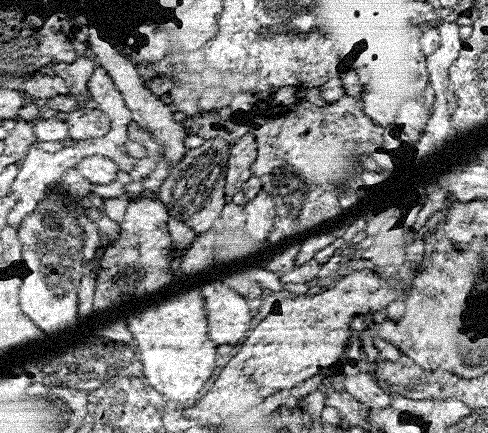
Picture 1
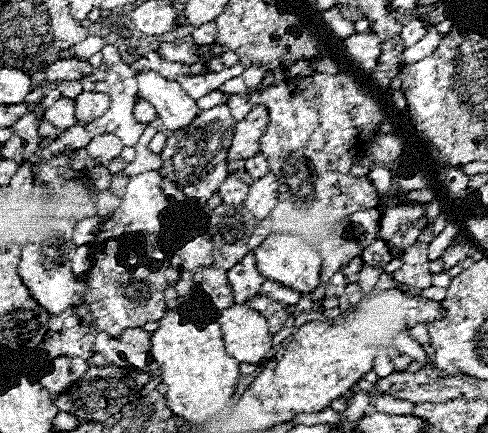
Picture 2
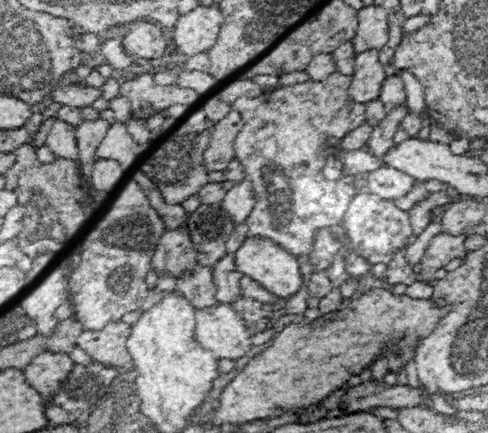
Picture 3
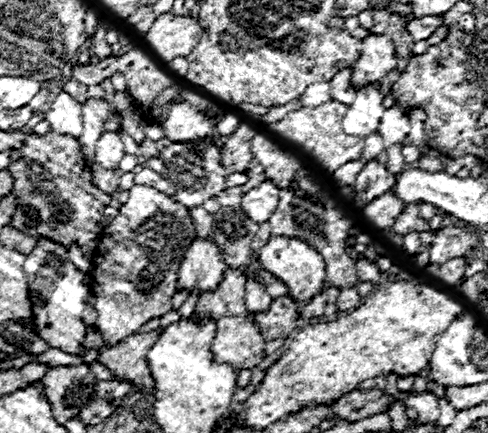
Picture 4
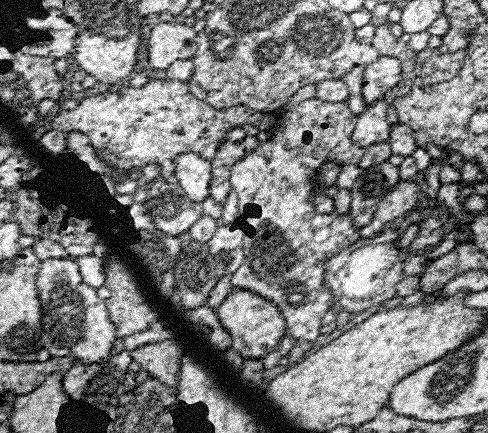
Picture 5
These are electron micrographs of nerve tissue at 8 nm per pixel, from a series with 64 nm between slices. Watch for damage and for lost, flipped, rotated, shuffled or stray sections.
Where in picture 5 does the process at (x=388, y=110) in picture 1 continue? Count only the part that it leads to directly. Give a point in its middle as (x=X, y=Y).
(x=371, y=127)

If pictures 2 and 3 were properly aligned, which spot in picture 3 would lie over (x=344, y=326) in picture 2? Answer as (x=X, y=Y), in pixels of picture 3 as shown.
(x=327, y=326)

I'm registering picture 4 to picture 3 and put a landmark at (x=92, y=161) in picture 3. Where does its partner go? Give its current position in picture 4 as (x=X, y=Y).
(x=92, y=133)

